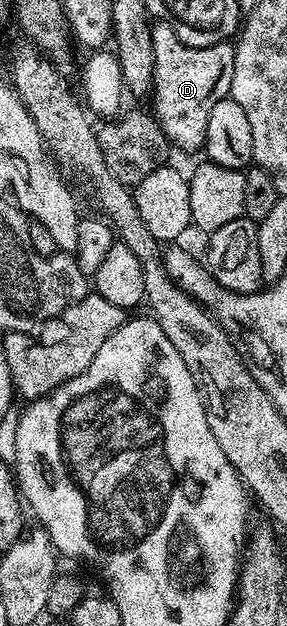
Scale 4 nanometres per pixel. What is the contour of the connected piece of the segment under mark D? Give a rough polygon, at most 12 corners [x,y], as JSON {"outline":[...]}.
{"outline":[[151,26],[153,117],[179,150],[203,146],[228,97],[230,41],[187,46]]}

